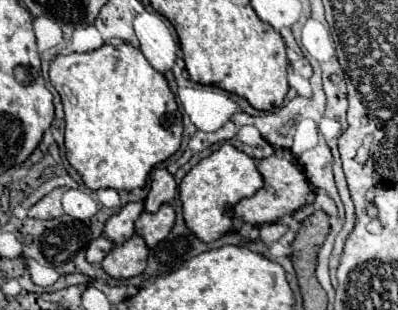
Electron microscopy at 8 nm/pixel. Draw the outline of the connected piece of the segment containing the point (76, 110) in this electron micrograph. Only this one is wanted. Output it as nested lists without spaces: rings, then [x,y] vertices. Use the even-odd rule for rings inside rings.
[[[107,43],[89,53],[57,55],[51,61],[49,81],[61,95],[65,109],[65,157],[89,189],[143,189],[149,171],[179,149],[183,115],[175,103],[175,95],[171,93],[167,79],[153,69],[143,53],[131,43]]]

